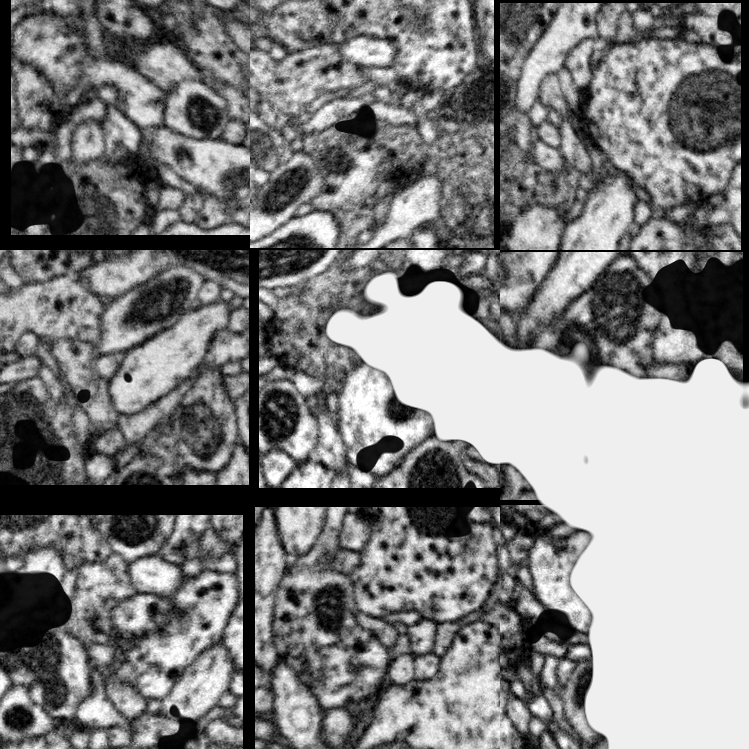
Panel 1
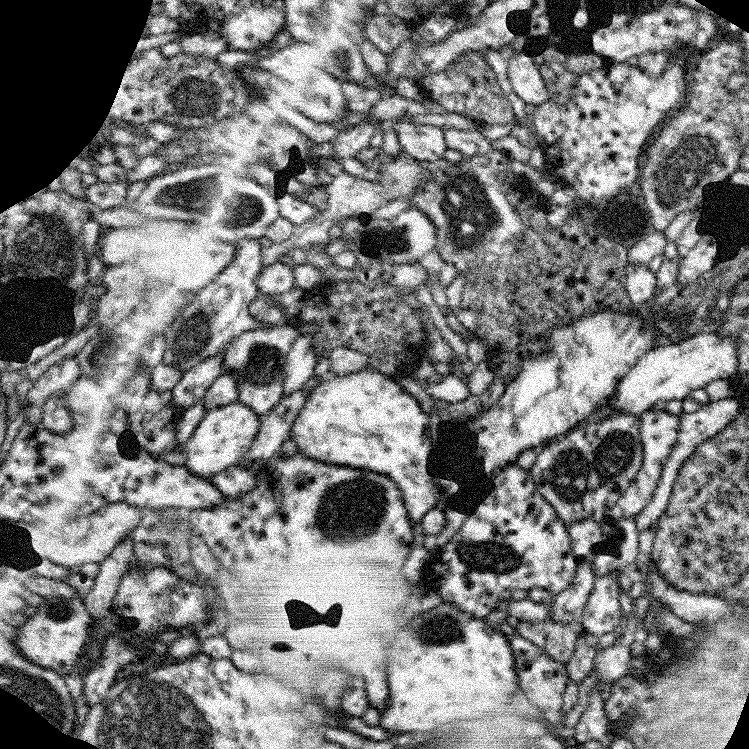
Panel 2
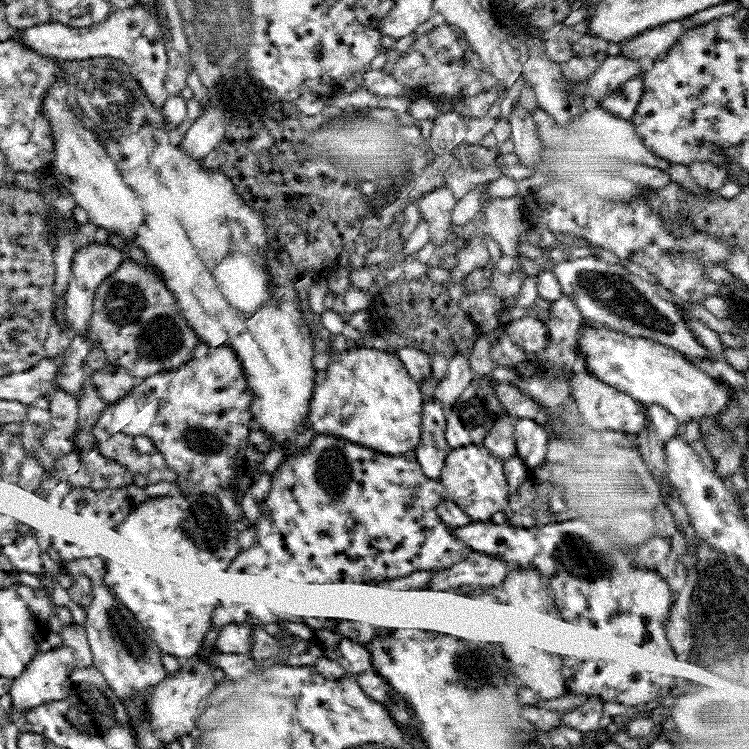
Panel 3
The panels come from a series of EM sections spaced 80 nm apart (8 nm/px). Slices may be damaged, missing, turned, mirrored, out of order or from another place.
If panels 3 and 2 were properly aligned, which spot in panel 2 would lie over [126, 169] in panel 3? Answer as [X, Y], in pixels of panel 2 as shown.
[682, 337]

